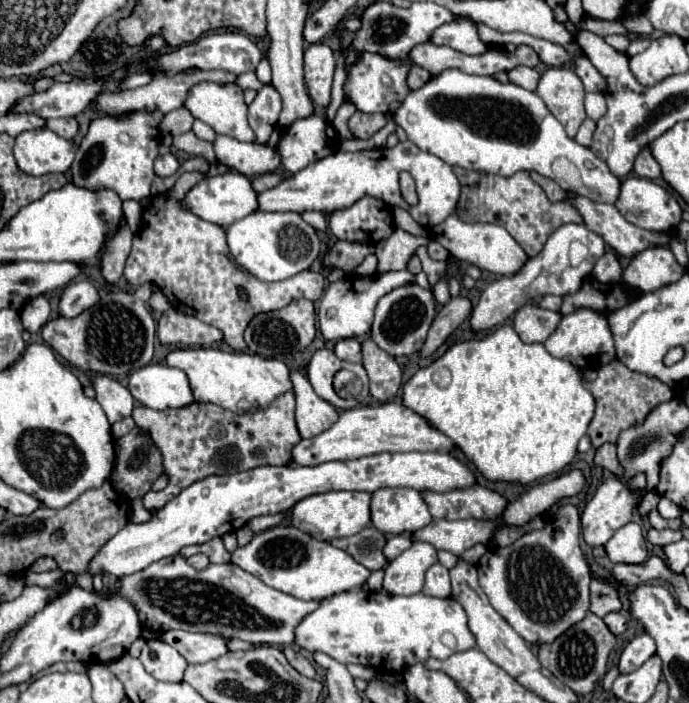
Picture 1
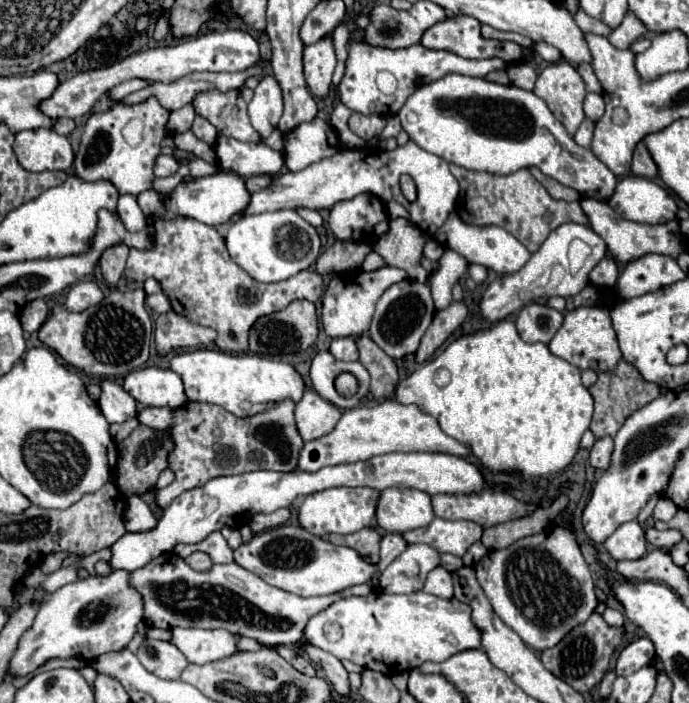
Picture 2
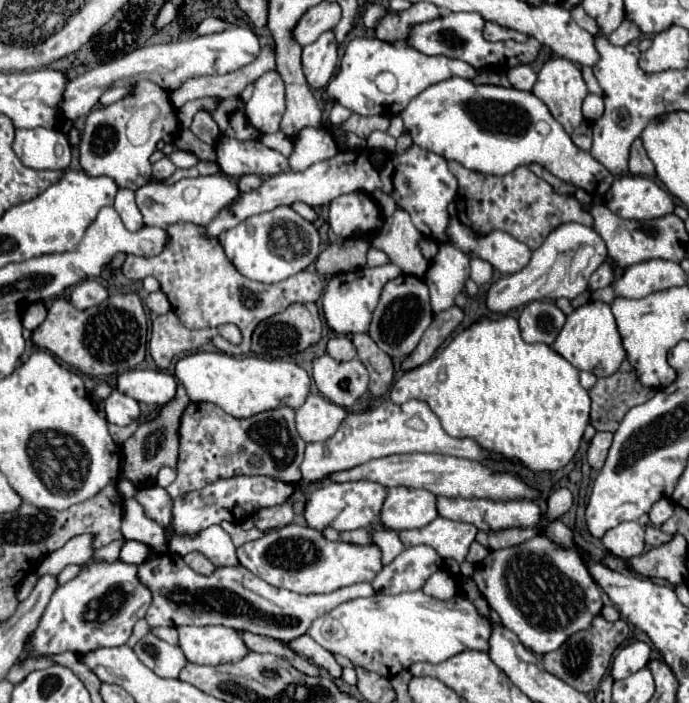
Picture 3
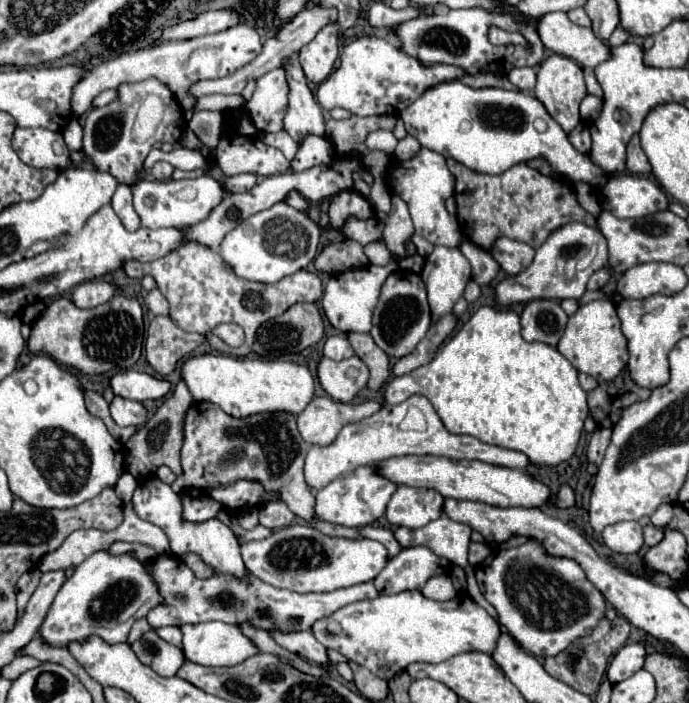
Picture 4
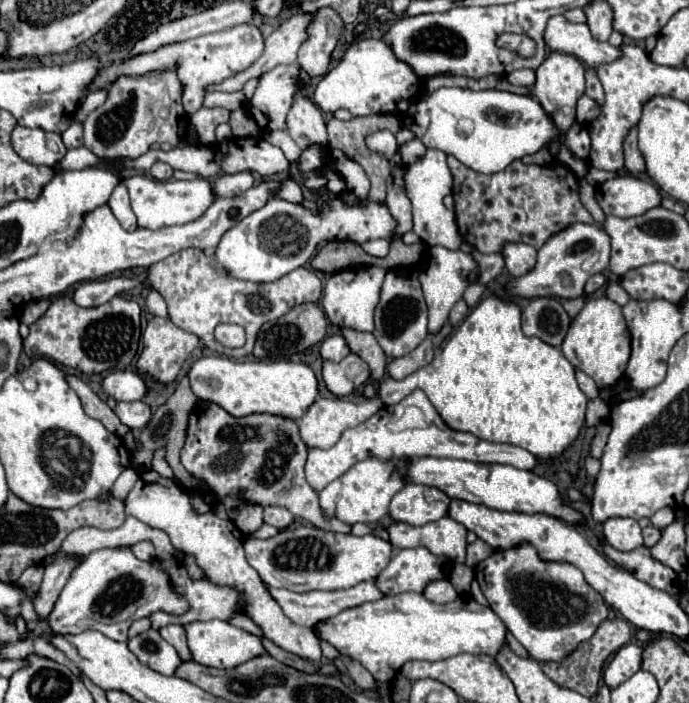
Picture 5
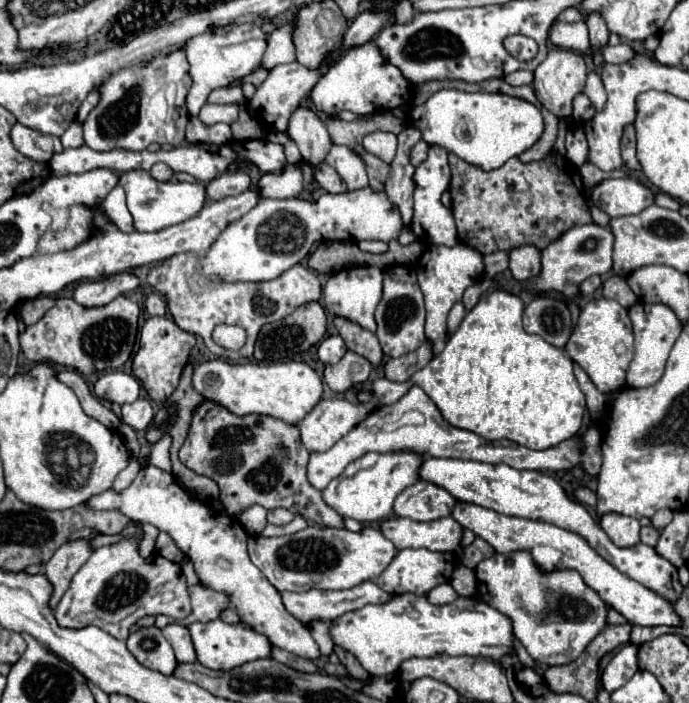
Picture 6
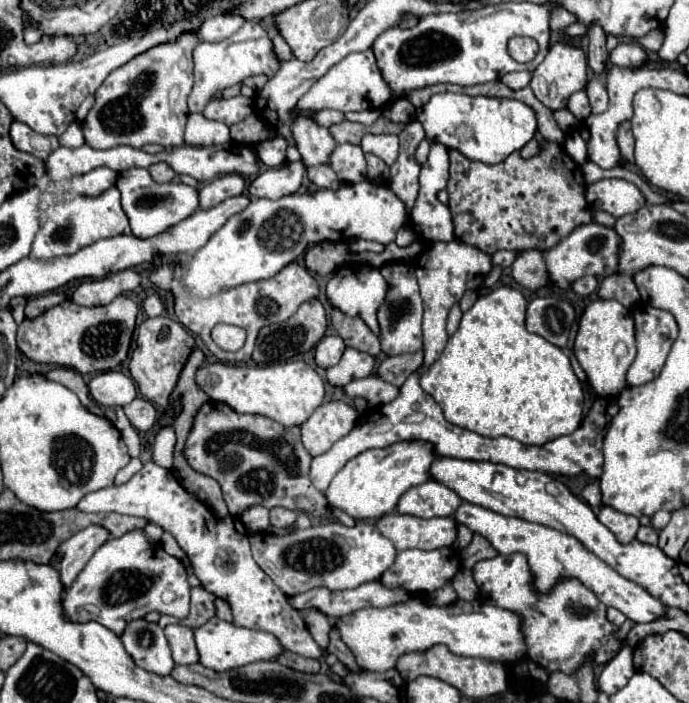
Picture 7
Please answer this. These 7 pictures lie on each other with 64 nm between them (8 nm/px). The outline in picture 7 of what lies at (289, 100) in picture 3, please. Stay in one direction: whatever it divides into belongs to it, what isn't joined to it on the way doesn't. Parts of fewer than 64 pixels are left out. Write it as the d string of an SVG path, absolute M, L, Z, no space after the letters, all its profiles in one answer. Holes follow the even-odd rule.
M304 114L296 116L296 120L292 124L292 134L294 134L296 148L302 154L304 166L328 164L330 162L330 154L338 146L336 140L332 138L332 134L328 132L328 128L316 126L316 122L312 122Z

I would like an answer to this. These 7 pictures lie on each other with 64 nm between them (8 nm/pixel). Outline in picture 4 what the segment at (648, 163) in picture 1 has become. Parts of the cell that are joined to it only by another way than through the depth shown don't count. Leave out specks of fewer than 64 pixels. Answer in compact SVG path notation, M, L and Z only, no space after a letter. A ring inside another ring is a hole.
M634 134L630 138L630 142L628 142L628 148L626 148L626 168L632 174L648 174L650 172L650 164L648 164L648 158L646 158L644 150L640 148L638 134Z

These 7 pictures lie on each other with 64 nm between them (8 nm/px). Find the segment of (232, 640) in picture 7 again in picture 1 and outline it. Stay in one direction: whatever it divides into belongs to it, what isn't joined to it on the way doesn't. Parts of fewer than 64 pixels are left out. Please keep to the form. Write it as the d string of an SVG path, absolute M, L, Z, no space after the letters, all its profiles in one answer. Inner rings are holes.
M168 630L160 640L174 646L190 664L204 664L228 652L228 640L222 634Z

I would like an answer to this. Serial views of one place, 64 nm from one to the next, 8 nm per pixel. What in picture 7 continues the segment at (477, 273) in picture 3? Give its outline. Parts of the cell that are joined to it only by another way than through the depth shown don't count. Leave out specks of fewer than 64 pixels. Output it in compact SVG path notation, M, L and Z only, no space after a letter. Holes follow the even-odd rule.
M498 250L496 254L492 254L492 264L494 266L512 266L512 262L516 260L520 252L516 250Z

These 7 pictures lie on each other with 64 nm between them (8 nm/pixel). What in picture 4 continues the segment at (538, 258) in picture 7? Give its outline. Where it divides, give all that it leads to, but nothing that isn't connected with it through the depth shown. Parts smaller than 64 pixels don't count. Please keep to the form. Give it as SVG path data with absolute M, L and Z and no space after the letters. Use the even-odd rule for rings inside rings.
M498 238L494 248L492 248L492 256L500 262L502 270L506 274L520 274L522 270L526 270L532 260L534 260L534 248L518 242L518 240L510 240L510 238Z

